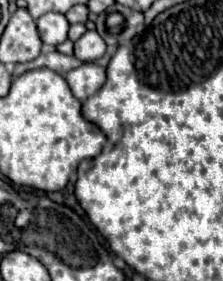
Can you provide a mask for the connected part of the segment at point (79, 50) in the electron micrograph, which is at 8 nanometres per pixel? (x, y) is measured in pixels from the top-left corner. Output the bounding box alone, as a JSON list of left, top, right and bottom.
[74,31,106,63]

